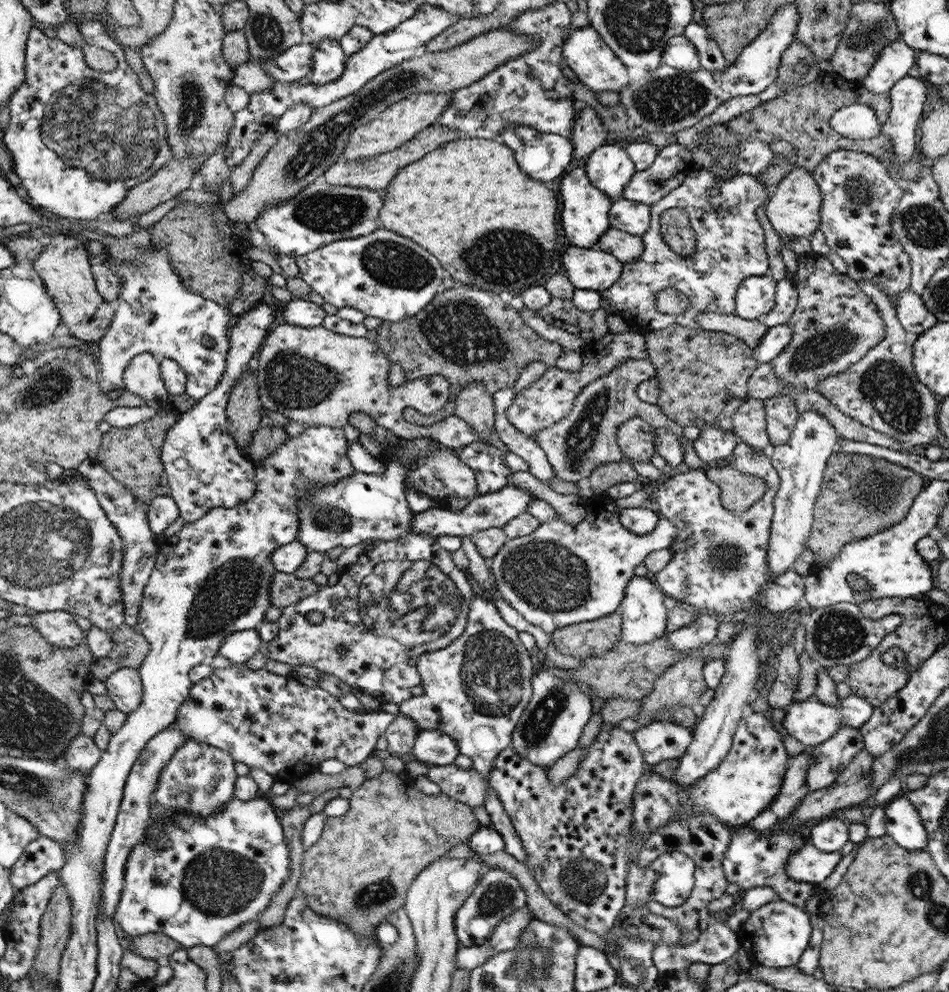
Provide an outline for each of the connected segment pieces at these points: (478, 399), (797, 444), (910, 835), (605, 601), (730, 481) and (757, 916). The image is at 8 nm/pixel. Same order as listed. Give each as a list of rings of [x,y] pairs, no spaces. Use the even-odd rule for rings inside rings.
[[[468,383],[460,390],[455,400],[454,415],[472,427],[475,434],[502,453],[510,453],[509,448],[495,431],[495,402],[482,383]]]
[[[813,410],[812,412],[800,413],[796,428],[791,432],[791,437],[785,445],[769,447],[770,463],[778,471],[780,479],[778,492],[773,500],[774,514],[767,548],[767,565],[771,576],[779,576],[779,574],[792,568],[794,561],[807,548],[805,544],[811,533],[815,500],[821,491],[827,460],[838,447],[838,438],[834,427],[817,410]]]
[[[906,797],[886,804],[885,827],[887,835],[908,851],[922,851],[927,847],[928,833],[922,817]]]
[[[605,495],[586,502],[584,507],[586,518],[576,526],[566,524],[558,514],[536,531],[509,539],[490,562],[503,599],[530,624],[549,634],[617,611],[634,568],[645,561],[648,553],[672,546],[678,536],[676,526],[663,518],[644,536],[628,531],[619,520],[620,506]]]
[[[734,466],[714,467],[705,475],[721,490],[721,503],[730,513],[744,513],[761,499],[766,488],[754,475],[741,473]]]
[[[779,898],[769,900],[768,904],[750,913],[738,931],[739,940],[754,962],[772,968],[796,966],[811,939],[813,926],[809,915],[804,909]]]

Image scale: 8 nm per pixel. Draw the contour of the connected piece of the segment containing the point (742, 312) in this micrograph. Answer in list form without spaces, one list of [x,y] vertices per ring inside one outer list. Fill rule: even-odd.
[[[770,274],[750,276],[737,288],[735,314],[744,320],[760,320],[775,306],[777,282]]]

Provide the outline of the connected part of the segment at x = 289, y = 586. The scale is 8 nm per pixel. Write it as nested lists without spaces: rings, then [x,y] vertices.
[[[276,571],[272,575],[269,588],[271,606],[286,608],[296,604],[299,600],[313,595],[318,589],[316,583],[311,580],[298,578],[294,573],[281,573]]]

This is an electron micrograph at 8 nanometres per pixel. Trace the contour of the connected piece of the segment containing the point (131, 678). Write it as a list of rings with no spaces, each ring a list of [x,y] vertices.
[[[120,668],[105,681],[107,695],[115,702],[116,709],[127,716],[143,702],[140,675],[138,668]]]

